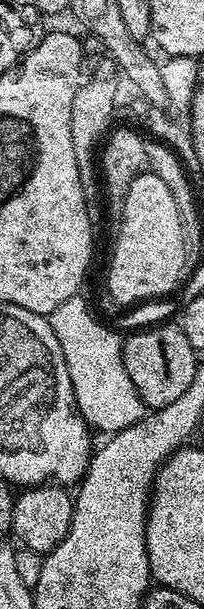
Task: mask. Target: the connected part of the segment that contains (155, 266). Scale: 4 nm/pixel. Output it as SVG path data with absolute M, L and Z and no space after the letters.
M149 172L138 175L134 184L130 184L130 192L126 192L126 200L122 212L118 215L118 222L120 231L116 234L116 243L112 246L112 259L108 262L109 296L122 306L120 308L128 308L149 299L163 299L171 295L171 290L180 282L180 273L185 273L186 267L178 205L174 202L173 193L166 188L165 181Z

